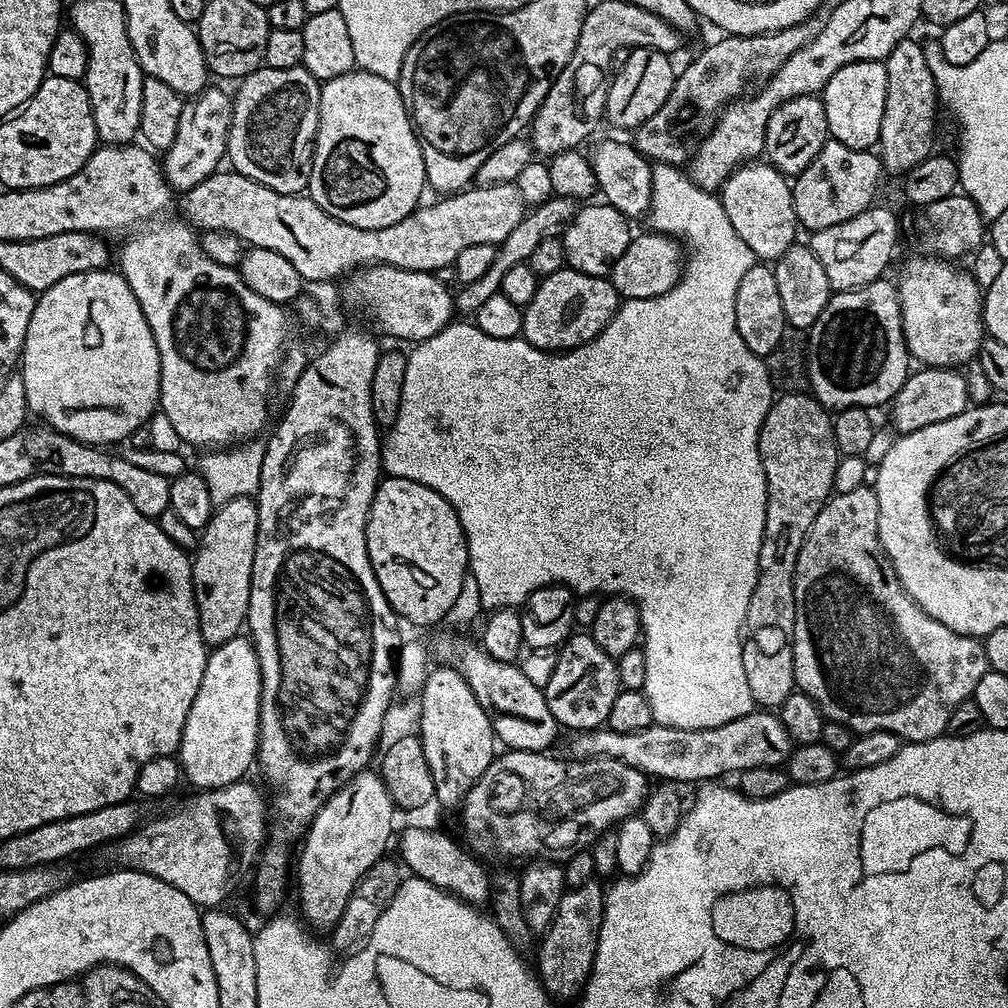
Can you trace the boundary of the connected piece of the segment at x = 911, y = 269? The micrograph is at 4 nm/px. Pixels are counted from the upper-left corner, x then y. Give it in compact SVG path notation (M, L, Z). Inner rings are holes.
M932 254L916 256L904 264L900 280L896 284L896 293L902 310L902 330L908 347L909 357L913 361L929 368L956 368L967 365L977 359L980 343L986 338L984 330L984 298L982 290L974 282L971 271L959 272L956 264Z

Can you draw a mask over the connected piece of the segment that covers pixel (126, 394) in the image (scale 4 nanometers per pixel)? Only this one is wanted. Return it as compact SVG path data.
M101 270L98 272L83 272L70 274L70 278L62 278L54 282L45 292L36 296L34 314L30 314L30 326L26 330L24 351L22 353L22 375L26 386L26 402L28 411L33 417L41 416L43 423L50 428L57 428L62 434L74 438L83 444L93 446L116 446L119 440L127 441L134 430L145 427L157 411L160 402L160 355L154 342L154 334L146 322L146 314L142 314L142 306L138 298L134 298L134 290L116 270Z

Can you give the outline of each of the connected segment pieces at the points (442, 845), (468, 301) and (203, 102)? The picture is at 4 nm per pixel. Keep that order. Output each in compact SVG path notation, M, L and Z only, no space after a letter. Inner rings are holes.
M408 828L400 836L400 856L403 867L408 867L413 877L430 882L444 892L451 892L466 904L484 906L489 903L489 870L476 861L479 859L471 851L451 840L446 833L435 832L432 828Z
M553 195L551 198L542 201L541 204L535 205L531 210L525 211L524 220L518 222L518 226L514 226L514 230L510 230L510 234L506 234L504 241L497 247L496 257L490 266L490 270L486 270L486 274L482 274L482 278L478 278L478 282L463 285L459 289L460 292L455 293L455 311L474 314L478 310L478 306L482 306L482 302L486 302L486 298L490 298L490 294L500 291L502 274L506 274L506 270L510 270L510 266L527 264L531 252L545 238L563 237L564 231L570 226L572 219L576 217L577 207L577 201L565 196Z
M205 87L203 92L191 97L178 118L178 132L174 142L162 153L164 179L177 193L189 192L225 163L228 135L232 121L232 96L220 88ZM221 163L221 164L220 164Z

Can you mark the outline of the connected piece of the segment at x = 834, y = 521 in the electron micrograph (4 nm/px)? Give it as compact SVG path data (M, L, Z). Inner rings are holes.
M863 486L846 493L835 493L824 503L818 518L814 518L814 522L802 542L802 550L798 554L798 562L794 570L796 617L794 618L792 653L794 654L796 688L806 693L819 706L820 712L825 718L834 722L842 722L842 726L846 726L854 734L863 734L874 730L890 730L890 734L899 736L901 741L910 744L937 740L938 737L947 733L950 714L954 714L954 709L957 706L962 706L962 702L971 700L974 686L978 686L982 674L986 674L990 670L986 650L977 637L958 634L954 630L950 630L950 626L942 626L942 622L930 618L930 614L926 614L926 610L922 610L922 606L918 606L918 602L914 602L914 598L910 598L910 594L900 585L899 580L890 578L881 556L880 539L878 538L878 498L875 487Z

